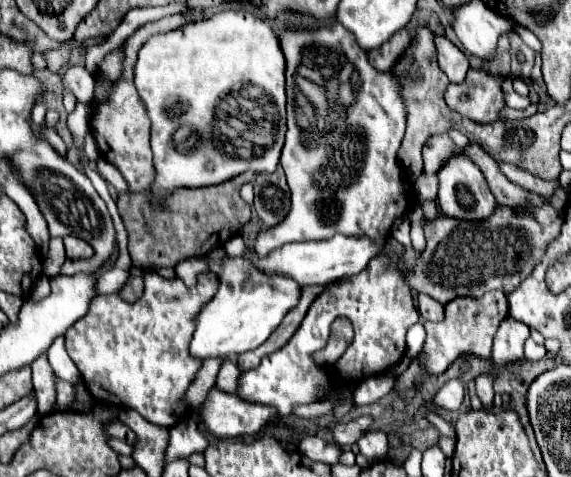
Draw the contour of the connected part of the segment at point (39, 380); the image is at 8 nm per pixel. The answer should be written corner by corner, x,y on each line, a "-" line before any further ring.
42,353
42,357
38,357
38,361
32,365
32,383
36,389
40,413
46,415
56,401
56,375
48,363
46,353

